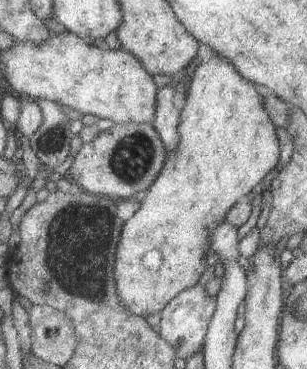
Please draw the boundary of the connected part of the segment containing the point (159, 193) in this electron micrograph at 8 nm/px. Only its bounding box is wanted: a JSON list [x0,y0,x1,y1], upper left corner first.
[116,54,280,316]

